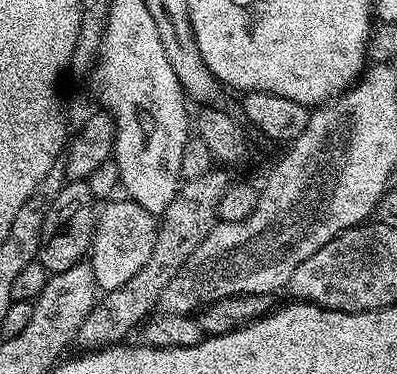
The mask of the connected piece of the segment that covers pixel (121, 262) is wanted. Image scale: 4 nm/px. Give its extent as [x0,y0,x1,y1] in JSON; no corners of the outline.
[87,200,159,291]

